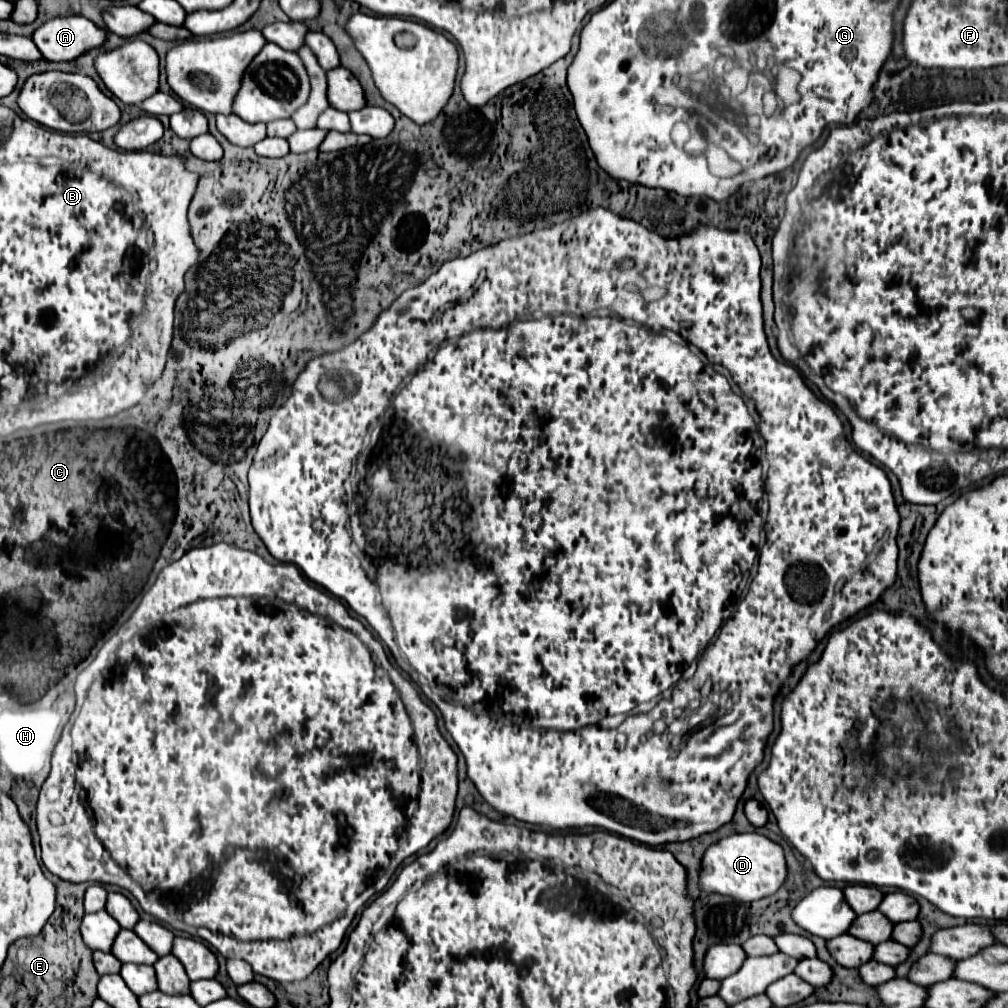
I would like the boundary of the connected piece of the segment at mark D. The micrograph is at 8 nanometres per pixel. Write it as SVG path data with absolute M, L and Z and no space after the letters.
M734 833L712 843L700 861L700 891L718 893L738 901L756 901L780 889L786 879L784 851L760 833Z

